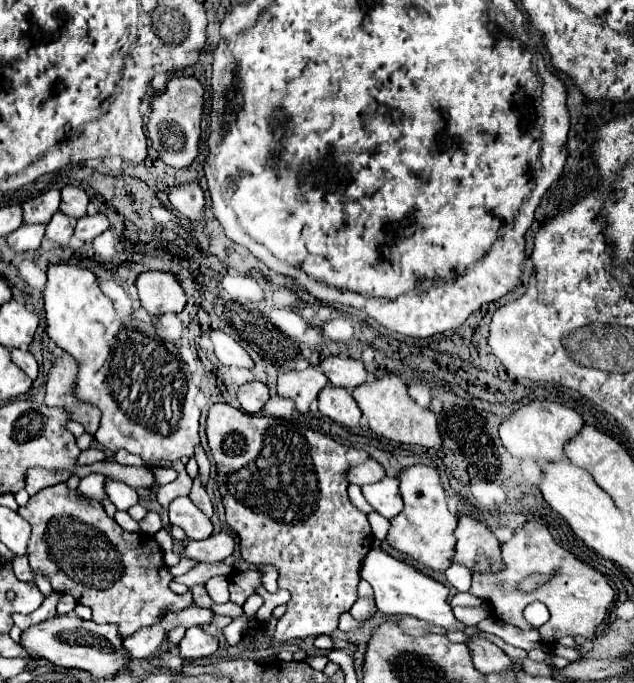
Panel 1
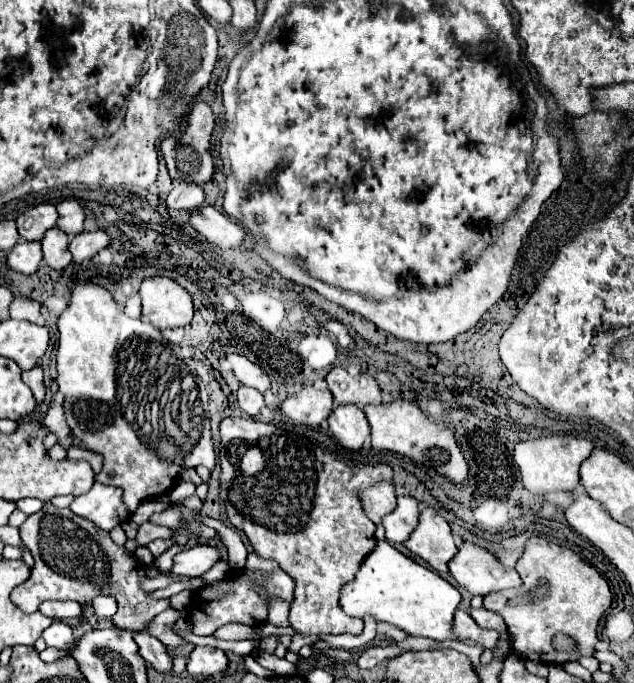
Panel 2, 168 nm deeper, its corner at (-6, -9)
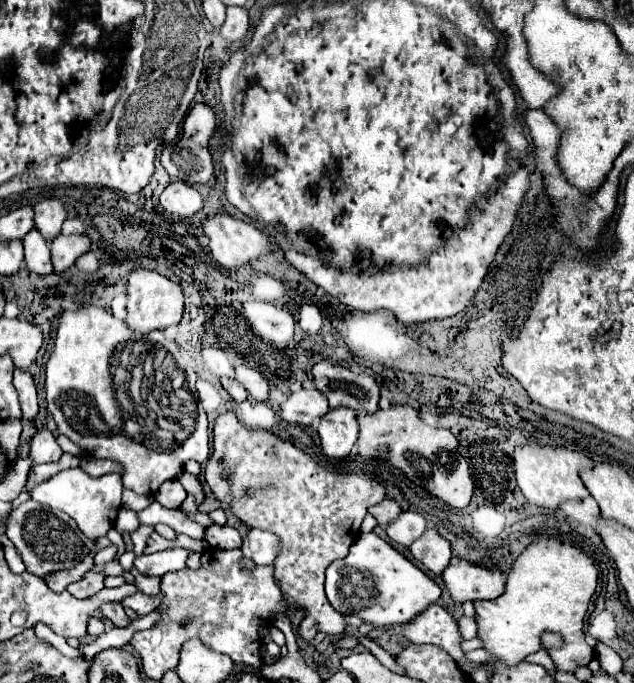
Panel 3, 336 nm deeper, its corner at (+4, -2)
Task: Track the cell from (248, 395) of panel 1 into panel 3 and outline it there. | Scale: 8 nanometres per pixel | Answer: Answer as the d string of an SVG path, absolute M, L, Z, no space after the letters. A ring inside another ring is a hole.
M220 377L220 383L222 383L222 387L228 391L228 395L236 401L236 403L242 403L242 401L246 401L246 397L248 397L248 393L246 393L246 389L238 383L238 381L234 381L234 379L228 379L228 377Z

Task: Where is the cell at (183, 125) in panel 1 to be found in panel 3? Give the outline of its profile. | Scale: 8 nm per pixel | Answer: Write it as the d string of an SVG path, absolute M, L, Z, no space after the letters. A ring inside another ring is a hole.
M196 103L184 121L180 141L168 143L162 151L160 161L170 177L176 177L190 185L208 183L212 179L214 165L212 165L212 155L210 155L210 137L212 137L214 129L216 129L216 121L214 121L212 109L206 103Z

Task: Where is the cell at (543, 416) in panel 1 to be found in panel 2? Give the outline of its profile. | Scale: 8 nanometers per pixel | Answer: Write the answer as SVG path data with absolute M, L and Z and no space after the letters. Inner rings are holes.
M560 434L542 436L542 438L518 442L516 450L514 450L514 462L518 464L520 474L522 474L522 482L530 492L534 492L534 494L554 492L554 490L572 492L580 484L578 468L590 456L592 448L594 448L594 444L586 438L560 436Z

